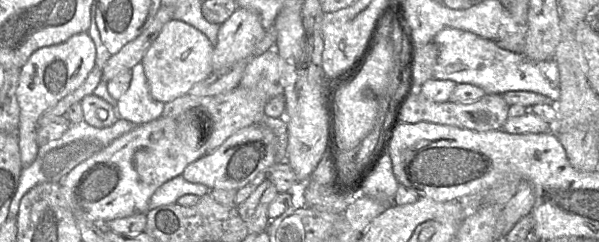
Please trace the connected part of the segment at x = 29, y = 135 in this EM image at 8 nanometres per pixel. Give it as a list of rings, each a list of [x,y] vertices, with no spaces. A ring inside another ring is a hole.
[[[81,32],[60,44],[37,49],[22,66],[16,97],[20,109],[18,145],[23,167],[32,164],[38,153],[37,128],[39,118],[59,100],[84,83],[88,74],[96,66],[95,59],[96,48],[92,38],[88,32]]]

